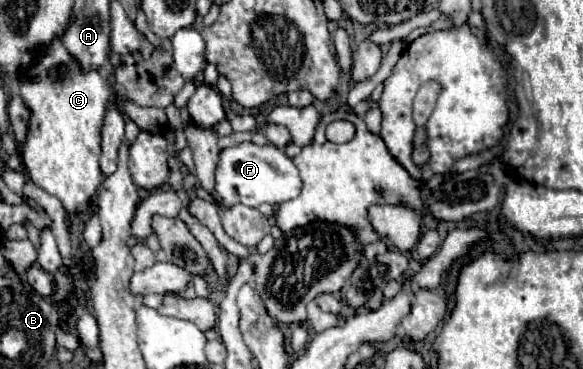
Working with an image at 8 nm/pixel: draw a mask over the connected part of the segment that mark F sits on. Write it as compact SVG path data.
M243 142L231 148L221 150L217 170L215 170L215 190L207 192L199 182L193 186L193 196L211 204L221 204L223 208L231 208L235 204L245 204L259 208L261 204L283 204L301 192L301 178L293 160L273 144L257 146L253 142Z

